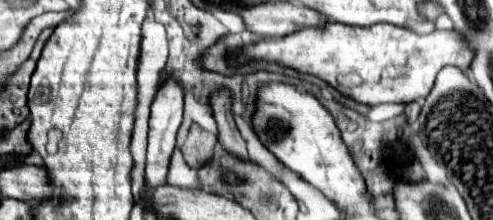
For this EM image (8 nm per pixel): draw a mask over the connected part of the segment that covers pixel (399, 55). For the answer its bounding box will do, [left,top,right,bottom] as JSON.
[243,23,473,103]

